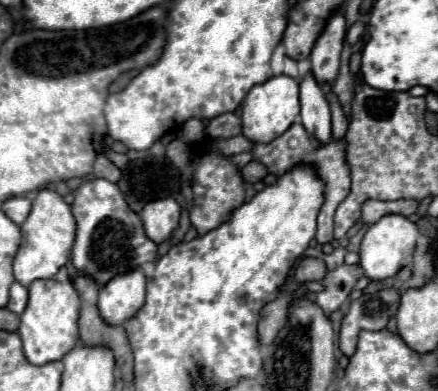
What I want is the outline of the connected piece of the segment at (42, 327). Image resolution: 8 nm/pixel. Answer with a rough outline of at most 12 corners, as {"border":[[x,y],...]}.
{"border":[[37,279],[17,333],[29,363],[79,343],[79,295]]}

